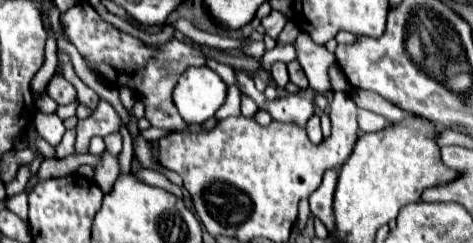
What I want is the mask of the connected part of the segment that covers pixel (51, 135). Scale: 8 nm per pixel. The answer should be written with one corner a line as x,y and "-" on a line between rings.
38,112
34,116
34,128
50,146
58,146
66,132
62,120
56,114
44,114
44,112

